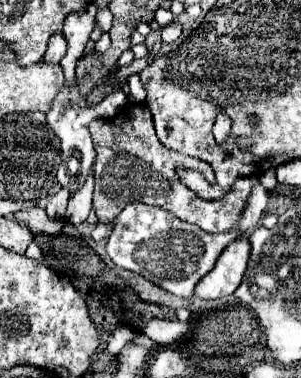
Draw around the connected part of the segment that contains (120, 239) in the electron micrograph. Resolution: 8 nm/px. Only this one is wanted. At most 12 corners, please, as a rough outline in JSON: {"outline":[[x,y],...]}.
{"outline":[[256,185],[236,227],[206,233],[166,209],[128,203],[108,257],[190,299],[222,249],[256,227]]}

